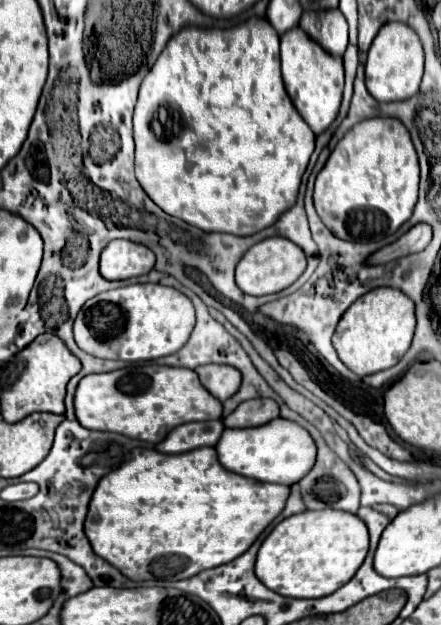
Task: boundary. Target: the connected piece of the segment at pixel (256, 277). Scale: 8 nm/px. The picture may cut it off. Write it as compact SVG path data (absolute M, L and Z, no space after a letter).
M273 236L273 238L265 238L261 242L257 242L255 246L251 246L245 256L239 260L237 264L237 286L251 296L265 296L265 294L275 294L285 290L287 286L291 286L305 270L307 260L303 250L293 244L291 240L283 238L283 236Z

